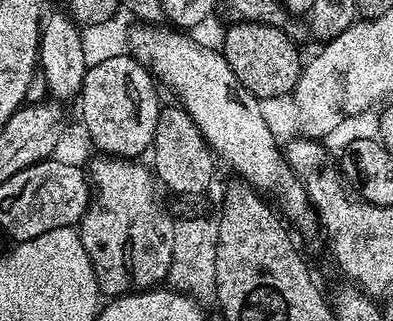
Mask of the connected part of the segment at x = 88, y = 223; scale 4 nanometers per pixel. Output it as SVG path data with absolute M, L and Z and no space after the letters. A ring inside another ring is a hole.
M97 155L87 165L87 176L91 186L89 209L81 216L79 232L81 242L91 259L97 285L106 298L122 297L124 293L141 293L145 289L156 289L168 278L174 250L175 217L161 206L157 198L158 182L148 164L127 157Z

